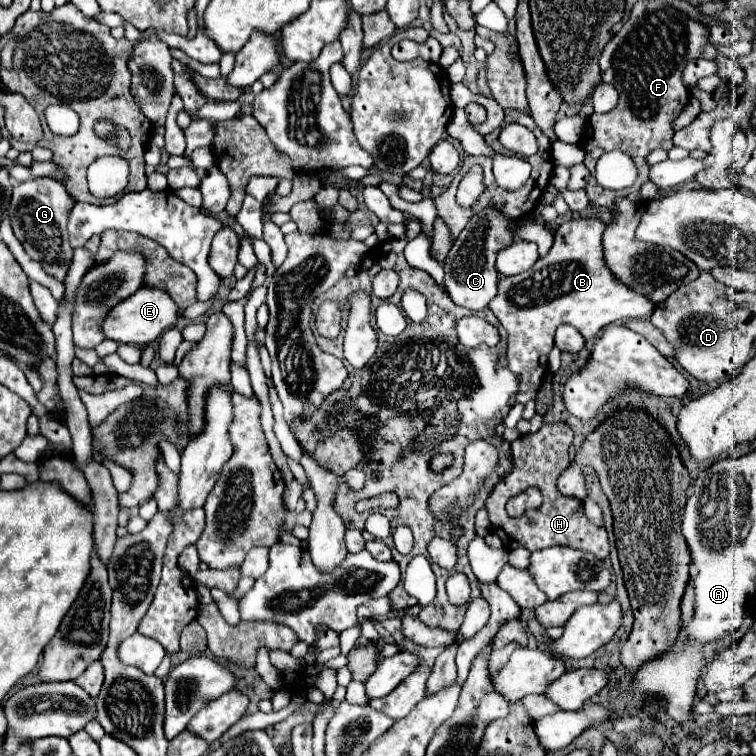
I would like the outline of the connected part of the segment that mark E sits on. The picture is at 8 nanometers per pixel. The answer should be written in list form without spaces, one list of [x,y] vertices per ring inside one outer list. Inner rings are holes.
[[[141,287],[139,291],[135,291],[135,295],[123,299],[123,303],[117,303],[107,317],[101,323],[101,331],[105,335],[105,339],[117,341],[117,343],[127,343],[127,345],[149,345],[155,339],[159,339],[159,335],[173,327],[177,323],[177,305],[173,303],[173,299],[167,295],[167,291],[161,289],[149,289],[149,287]]]

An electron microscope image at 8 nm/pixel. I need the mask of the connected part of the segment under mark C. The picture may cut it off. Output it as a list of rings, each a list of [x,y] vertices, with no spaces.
[[[485,209],[471,217],[471,221],[463,229],[463,233],[457,237],[457,241],[449,249],[449,255],[443,261],[447,293],[459,307],[467,307],[471,311],[481,311],[497,295],[497,283],[499,283],[499,279],[497,279],[499,273],[495,269],[497,251],[513,245],[515,231],[521,225],[523,225],[523,221],[503,219],[503,215],[499,215],[499,211],[495,211],[495,209]]]

